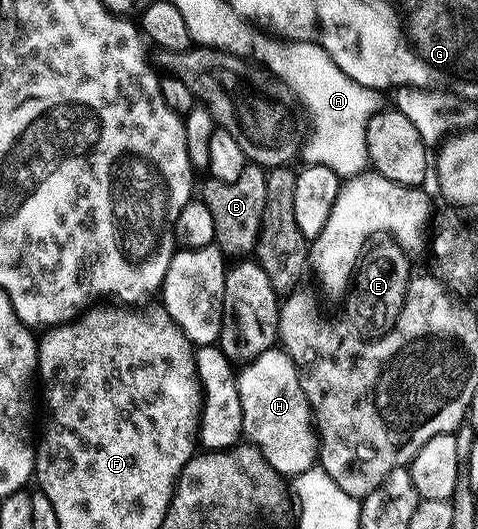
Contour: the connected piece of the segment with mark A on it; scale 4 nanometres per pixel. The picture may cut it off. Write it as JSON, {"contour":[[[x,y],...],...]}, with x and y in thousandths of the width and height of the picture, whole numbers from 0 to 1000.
{"contour":[[[525,43],[502,51],[502,96],[494,106],[552,123],[630,183],[653,233],[653,251],[628,287],[638,310],[690,318],[711,338],[741,336],[768,321],[766,236],[803,198],[801,178],[789,166],[736,153],[676,89],[584,74]]]}

